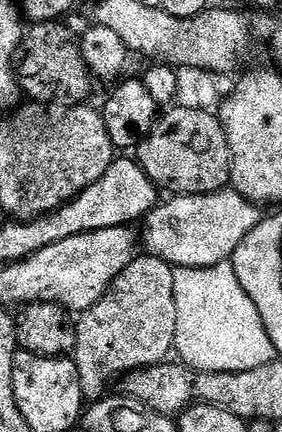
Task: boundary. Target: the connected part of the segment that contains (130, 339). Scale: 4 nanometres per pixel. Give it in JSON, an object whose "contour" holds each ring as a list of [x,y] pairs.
{"contour":[[[145,254],[144,256],[134,257],[131,264],[127,264],[127,268],[123,268],[123,272],[119,272],[119,276],[113,283],[110,284],[107,293],[98,300],[90,310],[84,311],[76,319],[75,325],[77,328],[77,343],[71,355],[74,362],[77,364],[79,372],[79,380],[81,381],[81,391],[85,397],[86,403],[92,404],[101,401],[106,397],[109,385],[116,383],[118,380],[130,374],[133,370],[142,370],[148,366],[156,366],[159,362],[164,362],[174,353],[175,350],[175,276],[173,275],[174,267],[166,264],[163,260],[159,260],[154,254]]]}

